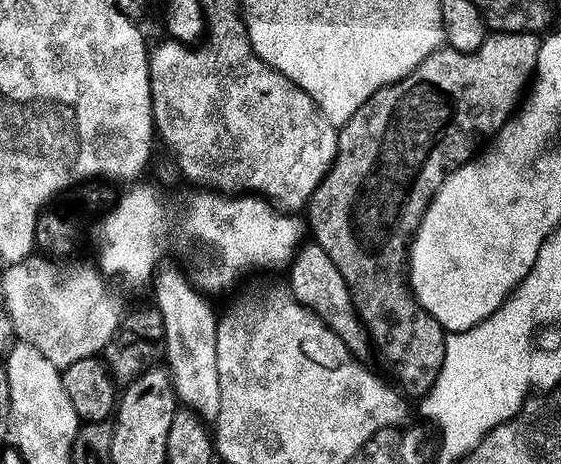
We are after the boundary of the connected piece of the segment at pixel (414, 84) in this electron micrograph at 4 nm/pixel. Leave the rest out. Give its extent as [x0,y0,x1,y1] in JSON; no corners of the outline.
[305,31,535,397]

